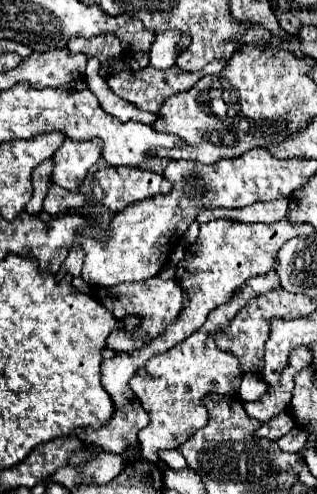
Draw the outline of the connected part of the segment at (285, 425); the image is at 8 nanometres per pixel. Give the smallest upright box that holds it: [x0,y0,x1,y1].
[256,411,294,441]

